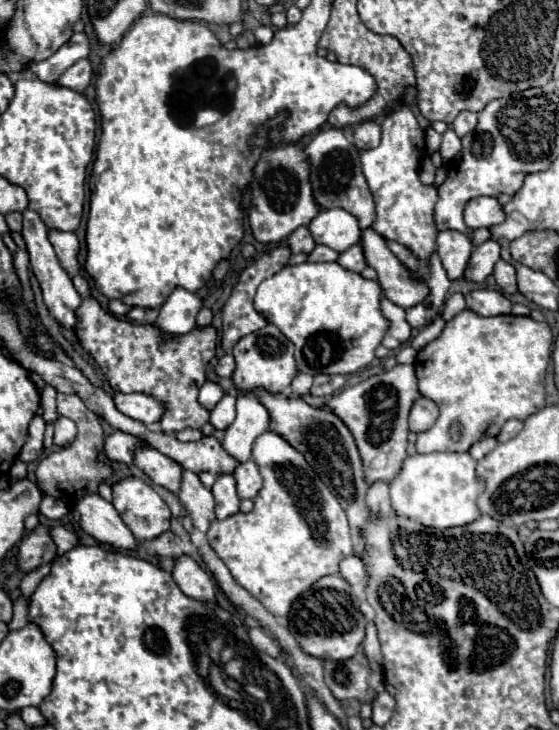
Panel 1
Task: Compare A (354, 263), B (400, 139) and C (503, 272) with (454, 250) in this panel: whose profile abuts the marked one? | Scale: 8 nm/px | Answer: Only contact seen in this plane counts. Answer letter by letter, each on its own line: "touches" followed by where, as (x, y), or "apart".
A: apart
B: touches (436, 241)
C: apart

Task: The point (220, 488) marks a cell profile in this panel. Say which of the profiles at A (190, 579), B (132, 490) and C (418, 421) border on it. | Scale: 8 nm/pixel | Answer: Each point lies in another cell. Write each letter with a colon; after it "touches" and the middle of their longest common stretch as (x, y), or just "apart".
A: apart
B: apart
C: apart

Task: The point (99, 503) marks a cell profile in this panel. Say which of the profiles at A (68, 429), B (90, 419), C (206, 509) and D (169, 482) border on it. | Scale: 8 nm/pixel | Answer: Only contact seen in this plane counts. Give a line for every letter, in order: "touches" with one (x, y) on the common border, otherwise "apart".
A: apart
B: touches (82, 496)
C: apart
D: apart

